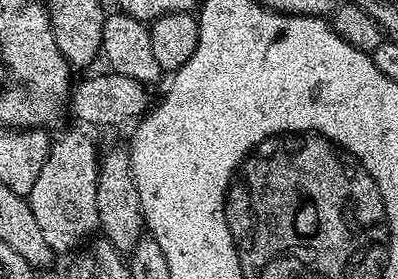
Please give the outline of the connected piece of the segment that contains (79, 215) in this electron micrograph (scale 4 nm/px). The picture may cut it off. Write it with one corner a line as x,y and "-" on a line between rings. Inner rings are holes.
68,131
53,140
46,163
28,194
34,219
55,254
77,250
99,226
97,209
98,148
80,131

